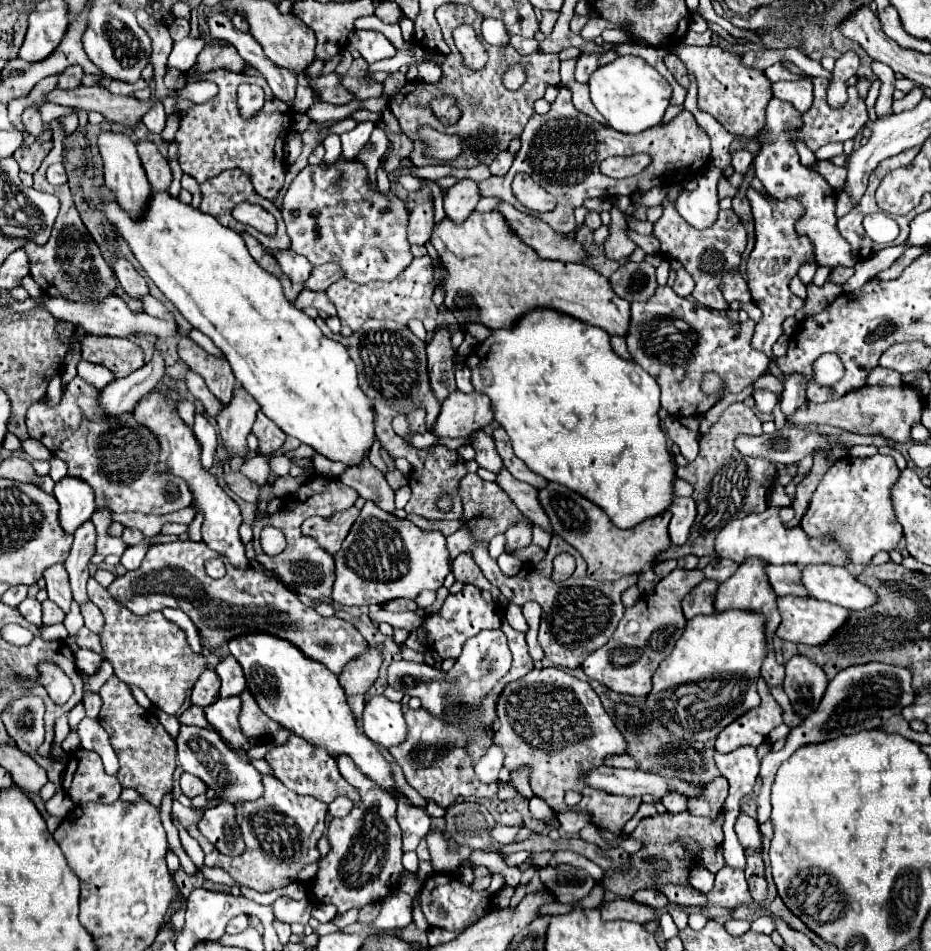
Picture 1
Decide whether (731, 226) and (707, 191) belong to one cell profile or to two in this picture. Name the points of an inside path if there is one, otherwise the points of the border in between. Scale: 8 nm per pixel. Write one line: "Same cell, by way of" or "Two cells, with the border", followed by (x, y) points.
Two cells, with the border (673, 203), (679, 215), (695, 227), (695, 229), (700, 230), (708, 229), (713, 225), (721, 212)

